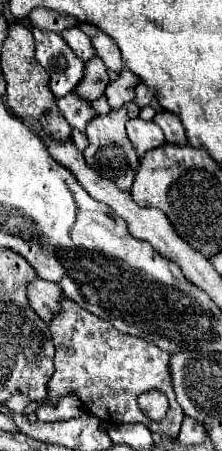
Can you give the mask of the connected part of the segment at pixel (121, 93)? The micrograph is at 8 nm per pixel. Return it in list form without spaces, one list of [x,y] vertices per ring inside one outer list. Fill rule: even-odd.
[[[122,70],[118,74],[118,78],[114,82],[108,84],[106,88],[106,96],[108,96],[108,102],[112,106],[112,110],[118,110],[120,106],[124,106],[126,102],[132,102],[134,100],[134,88],[140,84],[140,78],[130,72],[130,70]]]

